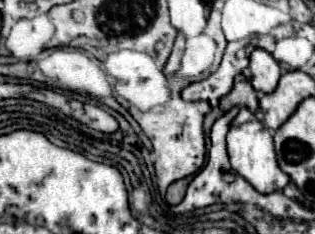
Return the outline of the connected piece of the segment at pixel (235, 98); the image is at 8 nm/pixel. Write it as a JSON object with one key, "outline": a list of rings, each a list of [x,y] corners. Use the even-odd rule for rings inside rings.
{"outline":[[[239,74],[239,76],[235,78],[233,90],[231,90],[227,96],[223,96],[221,102],[219,102],[219,108],[221,108],[223,112],[231,110],[233,106],[245,106],[245,108],[249,108],[251,112],[255,112],[255,110],[259,108],[257,92],[253,90],[251,82],[249,82],[243,74]]]}

